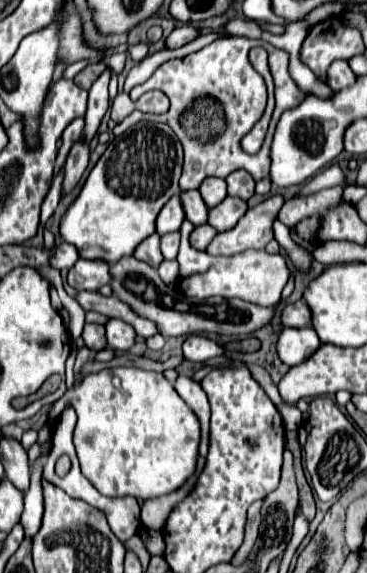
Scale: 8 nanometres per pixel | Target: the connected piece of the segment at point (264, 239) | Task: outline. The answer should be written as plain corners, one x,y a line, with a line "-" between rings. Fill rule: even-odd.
272,196
266,202
250,208
232,230
218,232
208,244
210,256
232,256
244,250
262,250
272,238
272,222
284,204
282,196

